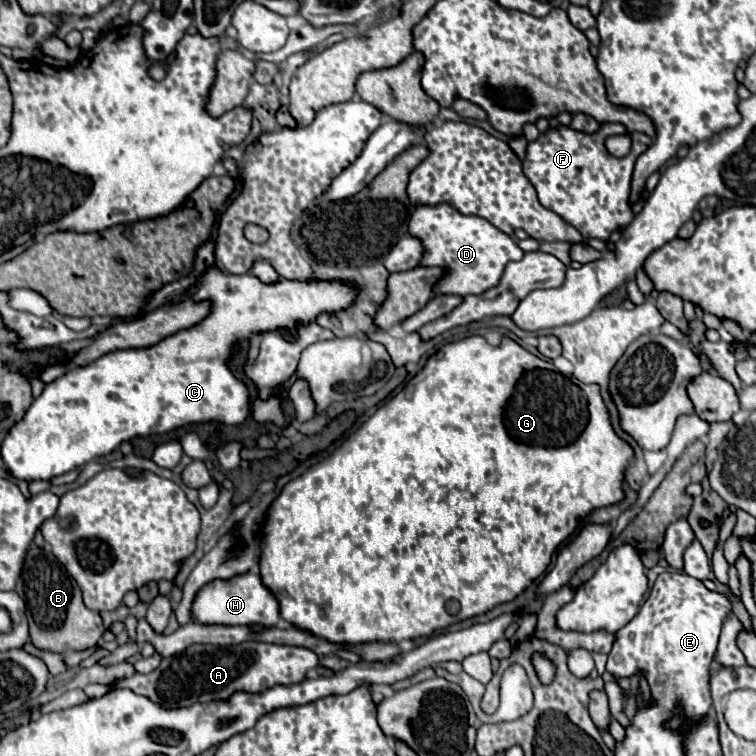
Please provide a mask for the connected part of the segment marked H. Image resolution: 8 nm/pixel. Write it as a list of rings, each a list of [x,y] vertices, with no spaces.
[[[258,572],[232,576],[230,580],[212,580],[196,594],[192,602],[192,620],[198,624],[224,624],[224,626],[280,626],[280,610],[276,598],[260,582]]]

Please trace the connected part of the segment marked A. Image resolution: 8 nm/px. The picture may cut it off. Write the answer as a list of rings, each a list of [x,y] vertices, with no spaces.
[[[242,642],[236,646],[212,646],[212,644],[192,644],[184,652],[168,656],[160,662],[160,666],[148,674],[134,674],[130,678],[118,680],[112,686],[88,684],[84,692],[90,698],[100,698],[108,690],[130,688],[132,692],[146,696],[148,700],[160,704],[162,708],[184,708],[196,702],[210,700],[228,700],[234,692],[264,692],[272,686],[290,686],[298,684],[306,678],[310,668],[318,666],[318,656],[308,648],[298,646],[280,646],[280,644],[264,644],[264,642]]]

